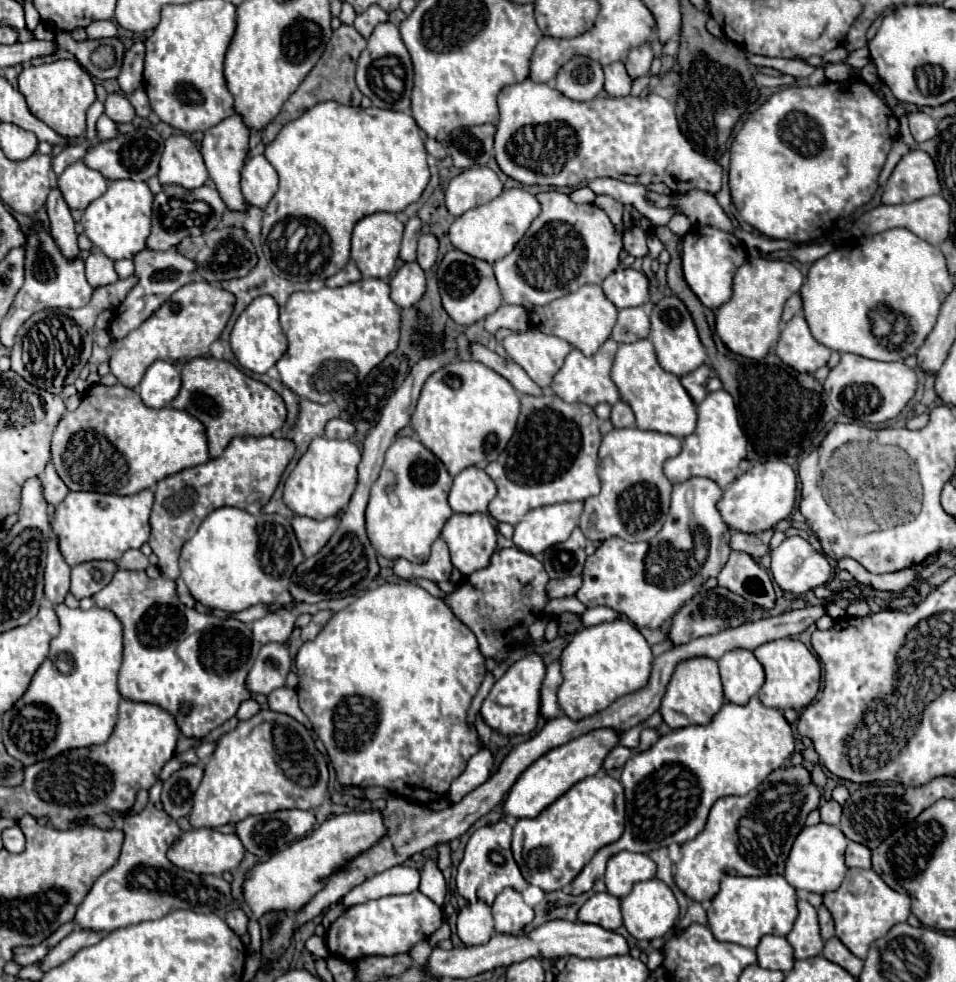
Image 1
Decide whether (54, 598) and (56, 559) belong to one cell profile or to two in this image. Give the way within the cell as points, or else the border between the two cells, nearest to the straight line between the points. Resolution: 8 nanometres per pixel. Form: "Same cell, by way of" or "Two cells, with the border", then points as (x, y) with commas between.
Same cell, by way of (51, 591)

